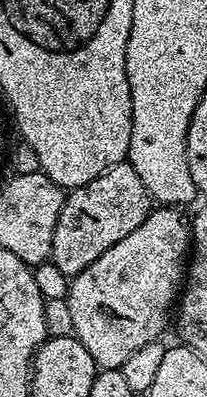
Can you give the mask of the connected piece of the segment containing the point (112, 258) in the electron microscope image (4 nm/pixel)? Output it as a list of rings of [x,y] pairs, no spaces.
[[[177,207],[154,208],[147,215],[147,219],[143,219],[143,223],[139,223],[139,227],[135,227],[135,231],[131,231],[131,235],[127,235],[127,239],[119,239],[119,243],[115,243],[115,247],[103,251],[103,255],[99,255],[99,259],[95,259],[95,263],[91,263],[83,271],[79,271],[79,275],[71,278],[67,300],[71,309],[73,336],[91,353],[94,363],[102,370],[120,369],[123,363],[127,363],[127,359],[131,359],[131,355],[135,355],[135,351],[139,351],[139,347],[147,347],[147,343],[158,340],[162,336],[160,333],[164,331],[165,324],[168,321],[170,324],[171,310],[182,292],[183,282],[187,276],[187,254],[191,249],[191,225],[187,217],[181,213],[184,212]]]

